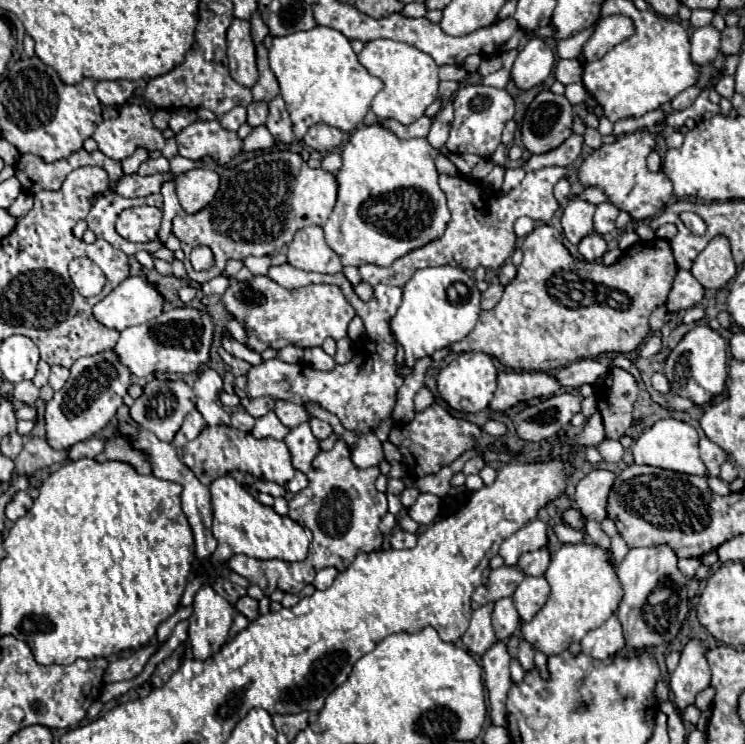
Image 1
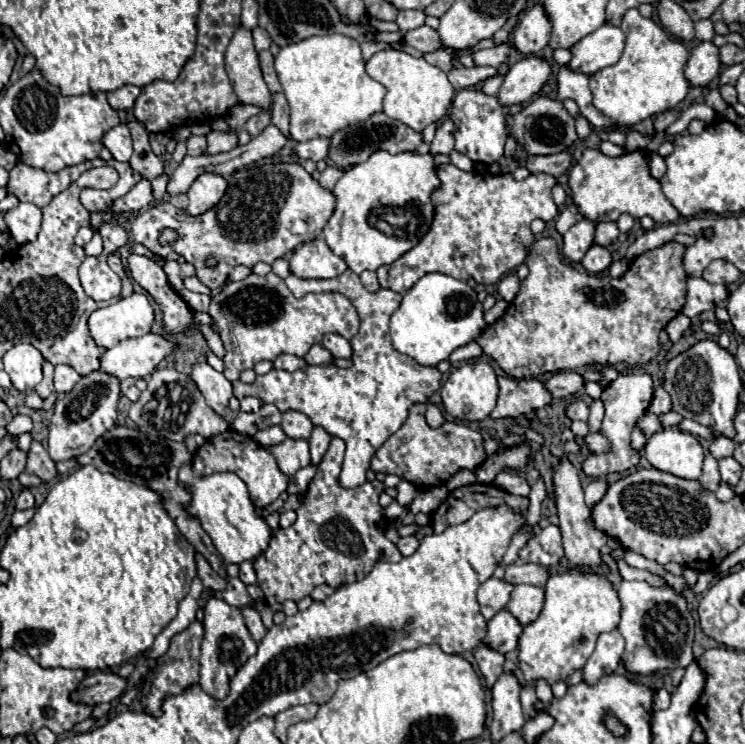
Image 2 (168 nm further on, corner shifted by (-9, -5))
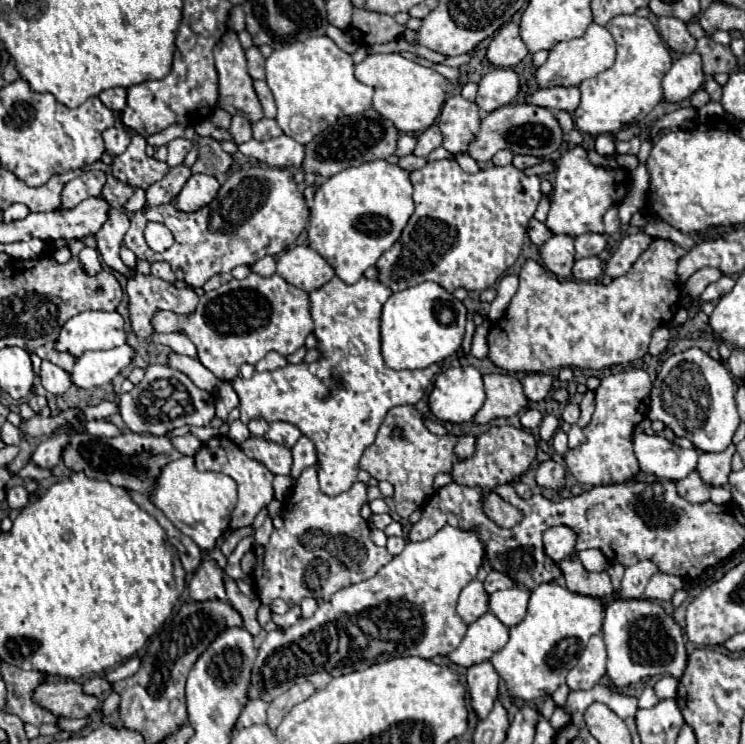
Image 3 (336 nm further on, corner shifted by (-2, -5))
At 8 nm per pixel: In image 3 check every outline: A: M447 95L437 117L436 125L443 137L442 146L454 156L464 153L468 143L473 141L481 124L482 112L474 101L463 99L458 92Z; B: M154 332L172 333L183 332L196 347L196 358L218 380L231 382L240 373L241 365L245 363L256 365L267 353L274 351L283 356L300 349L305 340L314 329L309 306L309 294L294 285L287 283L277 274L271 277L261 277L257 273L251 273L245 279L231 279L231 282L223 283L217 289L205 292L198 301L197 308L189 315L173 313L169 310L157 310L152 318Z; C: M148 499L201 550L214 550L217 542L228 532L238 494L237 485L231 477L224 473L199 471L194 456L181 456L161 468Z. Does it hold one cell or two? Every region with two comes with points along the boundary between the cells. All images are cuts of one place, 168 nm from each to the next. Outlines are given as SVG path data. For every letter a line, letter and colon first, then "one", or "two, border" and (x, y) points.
A: one
B: one
C: one

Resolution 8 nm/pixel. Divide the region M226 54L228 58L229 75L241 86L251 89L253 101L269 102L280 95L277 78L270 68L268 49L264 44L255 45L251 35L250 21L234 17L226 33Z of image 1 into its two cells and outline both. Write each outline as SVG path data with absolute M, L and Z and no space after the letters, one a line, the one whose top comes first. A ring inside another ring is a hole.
M234 17L226 33L229 75L241 86L252 88L258 80L256 45L250 21Z
M261 43L256 45L256 63L258 69L258 80L253 85L251 93L253 101L269 102L275 96L280 95L280 87L277 83L277 78L270 68L268 59L268 49Z

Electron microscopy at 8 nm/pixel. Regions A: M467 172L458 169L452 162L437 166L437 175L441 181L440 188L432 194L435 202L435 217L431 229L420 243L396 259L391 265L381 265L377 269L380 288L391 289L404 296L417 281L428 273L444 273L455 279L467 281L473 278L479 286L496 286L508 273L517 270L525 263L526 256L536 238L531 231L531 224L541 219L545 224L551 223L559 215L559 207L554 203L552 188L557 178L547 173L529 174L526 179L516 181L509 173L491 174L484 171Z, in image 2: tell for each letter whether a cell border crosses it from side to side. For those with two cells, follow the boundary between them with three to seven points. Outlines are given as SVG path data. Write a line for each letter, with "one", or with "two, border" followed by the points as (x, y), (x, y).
A: one

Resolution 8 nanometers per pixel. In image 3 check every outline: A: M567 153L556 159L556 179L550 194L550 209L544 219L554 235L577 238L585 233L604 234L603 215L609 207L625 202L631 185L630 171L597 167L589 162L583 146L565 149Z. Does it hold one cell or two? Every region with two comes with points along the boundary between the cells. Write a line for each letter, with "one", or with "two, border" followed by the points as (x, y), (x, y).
A: one

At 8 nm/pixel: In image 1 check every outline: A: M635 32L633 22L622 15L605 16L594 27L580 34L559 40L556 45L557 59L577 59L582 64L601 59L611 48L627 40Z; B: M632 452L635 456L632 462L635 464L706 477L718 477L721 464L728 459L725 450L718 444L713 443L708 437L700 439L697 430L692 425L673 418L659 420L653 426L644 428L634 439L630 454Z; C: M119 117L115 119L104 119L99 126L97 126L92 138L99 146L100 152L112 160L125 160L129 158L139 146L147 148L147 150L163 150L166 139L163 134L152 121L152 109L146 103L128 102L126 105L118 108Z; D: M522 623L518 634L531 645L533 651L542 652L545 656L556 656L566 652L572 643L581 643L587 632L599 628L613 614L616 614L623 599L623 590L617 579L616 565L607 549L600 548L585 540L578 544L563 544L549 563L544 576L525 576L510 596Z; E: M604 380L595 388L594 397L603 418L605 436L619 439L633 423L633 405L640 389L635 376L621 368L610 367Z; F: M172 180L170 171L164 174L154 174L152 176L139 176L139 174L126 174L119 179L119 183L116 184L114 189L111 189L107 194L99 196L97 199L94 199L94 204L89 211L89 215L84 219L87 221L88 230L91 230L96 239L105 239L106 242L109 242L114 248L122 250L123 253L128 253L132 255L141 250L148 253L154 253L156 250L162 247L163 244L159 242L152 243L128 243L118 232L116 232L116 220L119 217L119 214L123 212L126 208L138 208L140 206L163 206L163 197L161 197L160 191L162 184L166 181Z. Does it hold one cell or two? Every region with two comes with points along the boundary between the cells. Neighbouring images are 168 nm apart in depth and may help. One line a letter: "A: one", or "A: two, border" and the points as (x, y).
A: two, border (594, 27), (580, 49), (580, 59)
B: two, border (700, 439), (697, 444), (698, 456), (704, 465), (706, 475)
C: one
D: two, border (544, 576), (549, 586), (548, 596), (533, 617), (529, 621), (522, 623)
E: one
F: two, border (114, 189), (118, 195), (123, 197), (137, 197), (150, 193), (159, 193)

